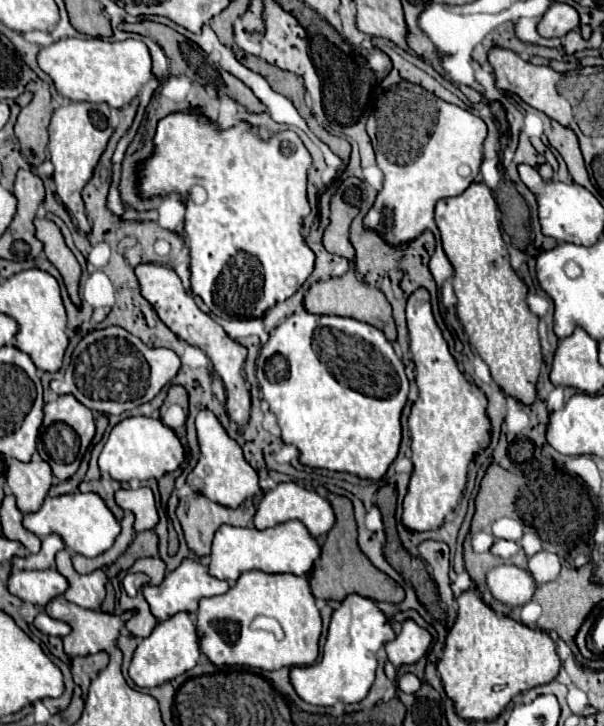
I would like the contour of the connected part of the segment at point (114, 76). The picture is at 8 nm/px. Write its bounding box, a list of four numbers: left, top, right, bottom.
[39,39,153,109]

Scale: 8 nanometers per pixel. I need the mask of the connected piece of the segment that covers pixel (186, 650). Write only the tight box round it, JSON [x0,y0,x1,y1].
[129,613,201,689]

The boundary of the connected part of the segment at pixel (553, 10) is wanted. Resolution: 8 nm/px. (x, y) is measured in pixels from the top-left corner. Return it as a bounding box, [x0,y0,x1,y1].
[537,3,579,37]

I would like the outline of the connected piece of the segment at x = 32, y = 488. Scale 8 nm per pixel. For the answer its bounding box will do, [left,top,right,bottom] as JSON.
[7,461,53,513]

